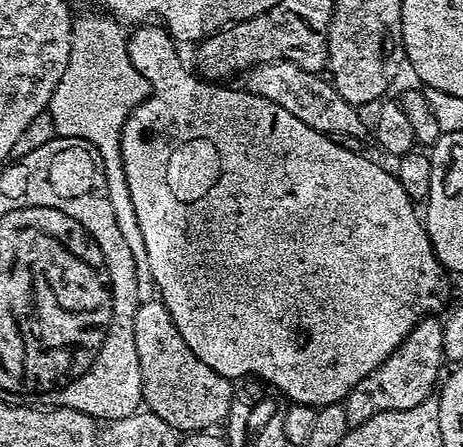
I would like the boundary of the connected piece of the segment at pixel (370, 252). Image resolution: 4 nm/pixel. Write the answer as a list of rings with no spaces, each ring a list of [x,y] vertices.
[[[158,29],[154,39],[158,43],[150,43],[147,47],[141,47],[140,44],[133,43],[133,41],[127,42],[126,45],[128,57],[134,63],[135,69],[145,75],[152,90],[149,97],[130,114],[128,121],[122,126],[122,160],[124,161],[124,177],[128,181],[128,193],[132,195],[132,205],[136,209],[136,221],[140,221],[140,233],[144,237],[144,249],[148,249],[148,265],[152,269],[157,298],[161,299],[162,304],[168,309],[168,313],[172,313],[172,321],[176,321],[176,329],[180,329],[180,337],[184,337],[184,341],[188,341],[188,349],[192,349],[192,353],[196,353],[196,357],[200,361],[204,361],[204,365],[208,365],[208,369],[216,369],[216,373],[220,373],[224,378],[231,381],[242,381],[247,377],[257,377],[261,382],[275,387],[290,403],[306,403],[315,409],[327,407],[329,403],[342,403],[346,394],[354,386],[360,381],[364,381],[364,377],[368,377],[368,373],[375,371],[405,341],[410,330],[421,319],[433,316],[438,313],[434,311],[438,311],[442,307],[442,298],[446,295],[445,289],[442,288],[444,268],[442,262],[434,256],[430,238],[419,212],[418,215],[414,212],[415,200],[410,199],[408,193],[404,193],[397,177],[391,172],[389,175],[380,164],[365,159],[365,154],[341,148],[331,136],[312,129],[312,125],[304,125],[304,121],[300,121],[300,117],[292,117],[292,113],[288,113],[288,109],[280,109],[280,105],[276,105],[276,101],[268,101],[264,97],[254,95],[245,89],[237,91],[234,87],[226,87],[230,85],[215,86],[213,82],[203,81],[193,70],[190,70],[191,72],[186,71],[181,57],[178,56],[177,49],[179,50],[179,48],[172,45],[172,40],[165,30]]]

